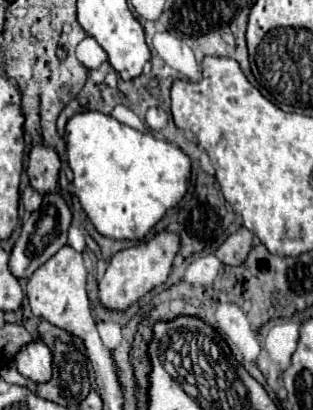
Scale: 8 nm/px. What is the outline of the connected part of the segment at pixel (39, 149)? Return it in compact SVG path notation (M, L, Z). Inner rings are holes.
M38 138L34 142L34 148L30 150L30 164L26 170L32 188L38 190L40 194L54 192L58 184L58 170L60 170L58 154Z

